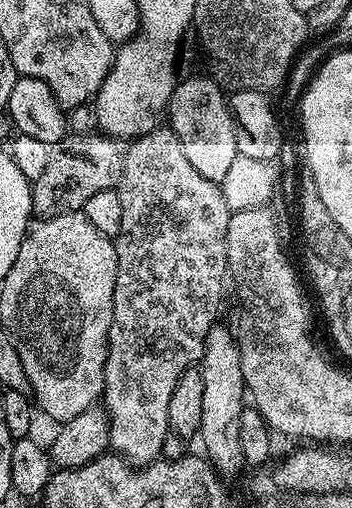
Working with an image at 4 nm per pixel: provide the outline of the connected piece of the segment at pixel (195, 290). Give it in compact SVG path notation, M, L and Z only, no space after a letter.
M157 126L154 130L150 130L145 136L137 136L127 145L124 153L124 165L122 166L122 174L120 175L120 182L118 191L122 198L122 230L114 237L116 245L116 285L114 286L114 314L112 315L112 325L110 326L110 334L108 335L108 357L106 358L106 366L104 367L104 395L102 397L103 407L106 409L108 418L108 443L111 451L115 455L124 457L129 464L133 466L147 466L153 460L160 456L162 450L162 442L170 435L168 426L168 415L170 414L170 394L174 394L174 386L178 386L178 378L182 378L182 374L187 368L199 365L200 359L204 356L204 347L206 346L206 334L210 334L212 325L217 323L220 312L220 299L224 296L224 280L226 284L226 277L229 275L228 270L228 251L226 250L226 226L230 222L232 212L226 206L226 198L222 194L219 183L211 181L210 178L203 177L202 174L194 168L193 163L186 158L186 151L182 148L182 142L179 141L178 134L175 133L169 126Z

